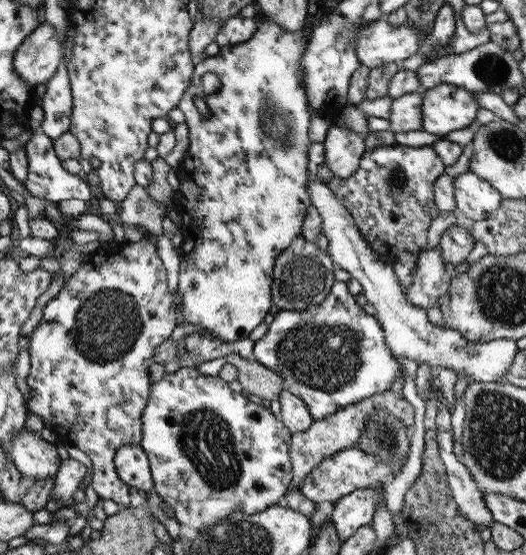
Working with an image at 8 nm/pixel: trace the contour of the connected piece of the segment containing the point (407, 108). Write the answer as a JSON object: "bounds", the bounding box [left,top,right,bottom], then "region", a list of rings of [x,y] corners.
{"bounds":[390,91,422,133],"region":[[[422,91],[412,92],[392,101],[390,106],[390,130],[394,133],[422,129]]]}

